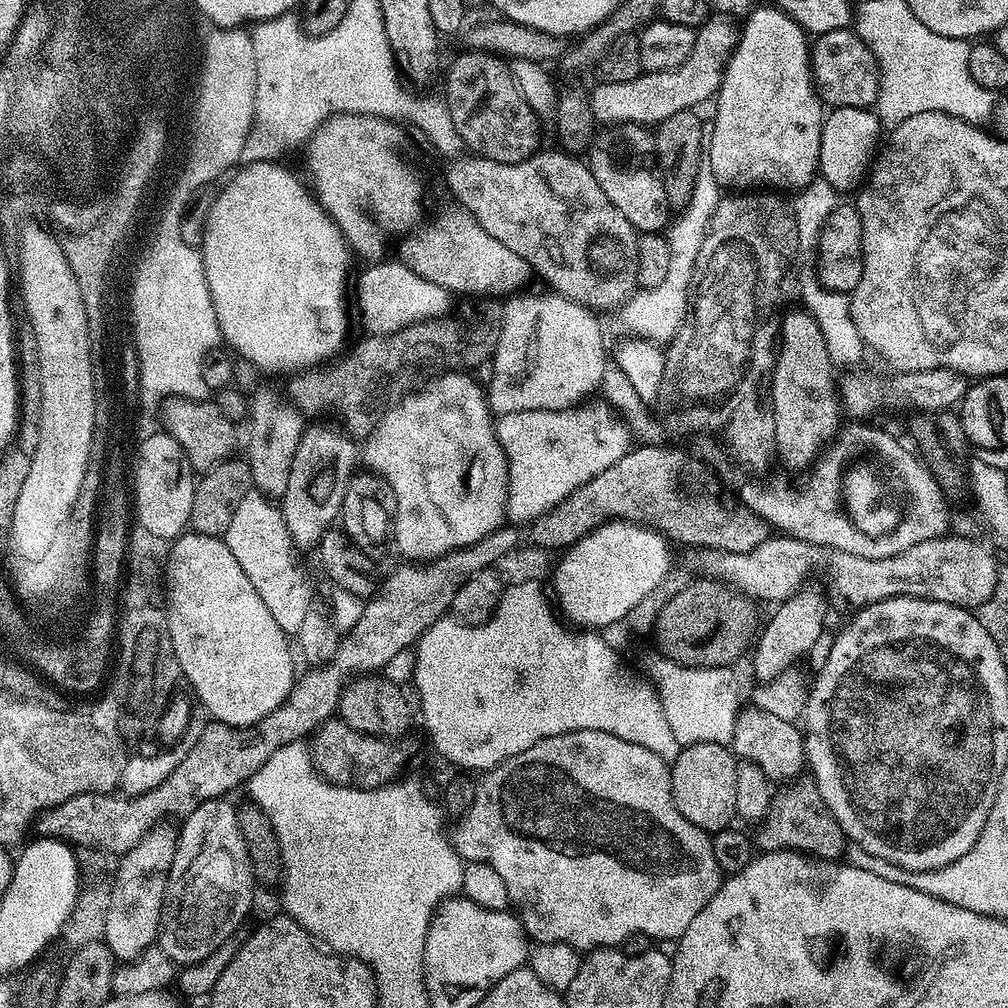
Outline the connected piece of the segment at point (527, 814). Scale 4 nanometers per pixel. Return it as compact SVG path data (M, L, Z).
M574 730L558 734L554 738L542 738L542 742L534 742L530 750L522 750L522 754L483 773L481 780L476 784L473 806L455 825L457 828L454 847L461 860L467 863L482 862L486 866L494 866L494 871L502 877L502 882L506 882L509 905L514 909L529 941L536 944L565 944L581 954L587 954L597 948L623 945L626 938L639 932L652 937L656 942L677 941L686 926L694 922L702 906L706 906L706 902L714 898L721 886L722 873L718 862L714 862L712 836L694 826L694 822L686 822L686 818L682 818L674 802L670 764L663 761L658 754L635 745L634 742L615 737L614 734L603 733L602 730Z

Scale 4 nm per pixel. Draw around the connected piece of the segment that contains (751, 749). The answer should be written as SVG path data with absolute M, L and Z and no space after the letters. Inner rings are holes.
M748 706L745 712L737 711L735 713L730 725L731 732L732 741L730 741L730 747L733 753L741 761L758 766L758 770L762 770L762 774L766 776L768 781L778 782L778 780L790 780L788 782L792 782L801 775L801 773L799 774L800 771L805 771L804 733L793 721L777 718L775 714L766 714L766 710L755 706Z

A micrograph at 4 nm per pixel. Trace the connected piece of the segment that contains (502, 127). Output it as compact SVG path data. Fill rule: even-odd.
M483 50L467 51L453 58L452 65L444 76L445 97L443 96L443 99L448 105L448 113L454 130L458 130L465 149L477 157L503 164L517 164L527 160L538 148L536 145L536 120L538 118L532 111L532 107L528 105L528 99L521 94L520 88L516 85L511 67L499 55Z

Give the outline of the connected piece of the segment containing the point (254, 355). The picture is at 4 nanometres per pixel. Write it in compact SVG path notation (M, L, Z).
M260 160L257 164L246 165L224 189L216 192L216 201L210 210L210 218L206 222L202 245L204 273L210 290L210 298L214 302L214 314L218 318L223 343L225 345L228 343L227 347L237 357L240 355L242 359L249 360L250 363L257 364L260 368L288 367L304 370L335 357L345 347L344 335L348 332L348 316L344 313L344 279L348 276L348 258L343 248L346 248L346 244L343 237L338 235L334 222L330 221L312 201L311 193L303 192L303 186L296 184L296 178L292 173L287 172L278 164Z

